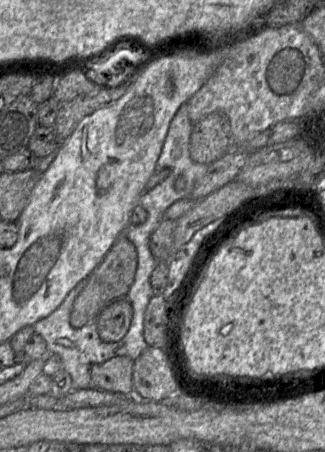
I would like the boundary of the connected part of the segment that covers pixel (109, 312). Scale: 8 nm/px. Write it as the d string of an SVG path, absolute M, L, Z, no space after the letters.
M127 298L107 305L97 316L97 332L104 342L117 342L127 333L133 318L133 308Z

